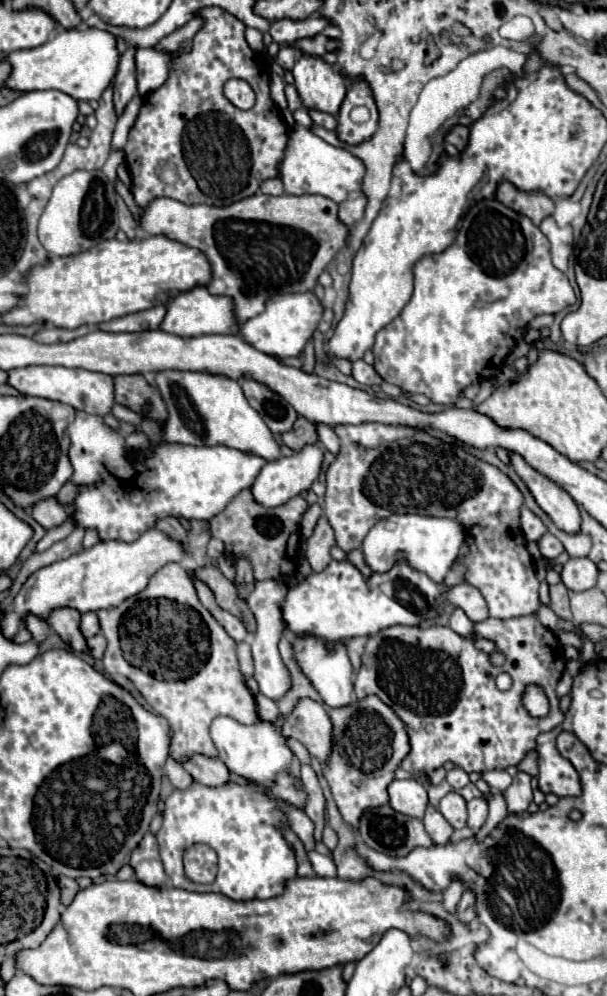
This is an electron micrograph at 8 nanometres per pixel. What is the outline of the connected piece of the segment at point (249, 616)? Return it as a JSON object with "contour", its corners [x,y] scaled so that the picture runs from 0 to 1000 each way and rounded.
{"contour":[[[344,567],[344,569],[334,569],[334,571],[325,571],[318,573],[321,579],[328,579],[331,583],[338,583],[351,595],[354,595],[354,601],[357,601],[357,607],[371,613],[377,613],[381,617],[387,617],[390,621],[400,623],[404,632],[410,636],[420,636],[423,632],[423,623],[420,623],[420,617],[410,613],[410,607],[404,605],[404,601],[394,599],[390,595],[390,589],[384,585],[377,585],[361,573],[357,569]]]}

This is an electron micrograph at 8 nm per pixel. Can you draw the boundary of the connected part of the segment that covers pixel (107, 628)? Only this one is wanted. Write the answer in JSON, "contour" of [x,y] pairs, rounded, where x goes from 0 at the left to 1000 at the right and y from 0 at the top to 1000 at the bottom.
{"contour":[[[295,565],[269,567],[245,581],[239,593],[213,599],[196,609],[160,613],[160,619],[166,634],[180,644],[166,662],[170,672],[180,678],[209,680],[232,700],[278,724],[285,732],[282,758],[288,764],[311,762],[318,756],[334,756],[341,760],[357,758],[344,740],[344,728],[357,718],[377,718],[407,728],[430,724],[420,700],[394,674],[387,644],[331,607],[308,573]]]}

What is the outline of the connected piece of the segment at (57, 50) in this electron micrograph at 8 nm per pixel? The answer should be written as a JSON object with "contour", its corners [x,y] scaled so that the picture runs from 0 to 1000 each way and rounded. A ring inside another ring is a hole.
{"contour":[[[120,29],[94,31],[71,45],[48,51],[25,51],[5,57],[18,65],[18,73],[8,79],[5,87],[28,93],[64,91],[64,89],[94,89],[124,101],[163,99],[166,93],[180,87],[193,73],[193,43],[189,37],[176,31],[160,29]]]}

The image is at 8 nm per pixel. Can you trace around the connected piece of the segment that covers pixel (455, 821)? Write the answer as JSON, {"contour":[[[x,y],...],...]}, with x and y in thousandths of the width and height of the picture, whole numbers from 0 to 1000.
{"contour":[[[740,796],[727,802],[720,808],[720,814],[743,826],[750,832],[763,832],[769,826],[769,812],[766,812],[766,802],[753,796]]]}

